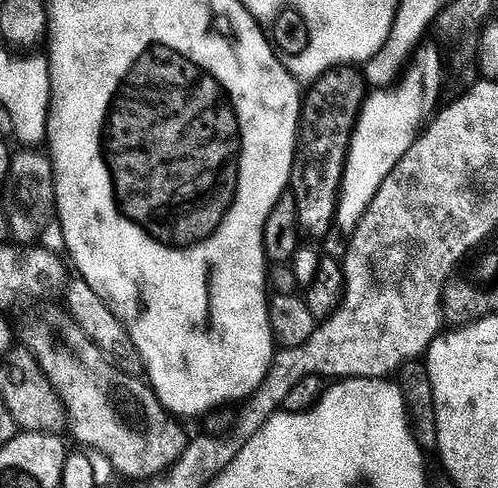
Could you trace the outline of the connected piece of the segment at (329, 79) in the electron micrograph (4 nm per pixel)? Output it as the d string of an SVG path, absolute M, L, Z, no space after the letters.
M352 66L334 68L307 89L302 100L300 131L296 142L296 161L292 167L290 195L296 200L300 226L305 233L324 236L334 224L344 161L356 117L366 99L365 77Z

